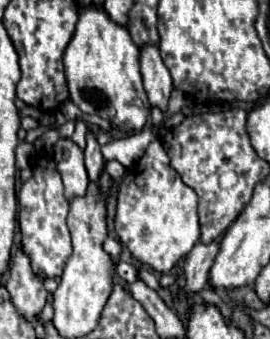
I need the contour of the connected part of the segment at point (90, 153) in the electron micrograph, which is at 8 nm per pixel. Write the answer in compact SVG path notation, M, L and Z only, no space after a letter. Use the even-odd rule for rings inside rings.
M87 129L87 147L85 147L85 167L87 167L87 173L89 173L89 179L91 181L97 181L99 179L99 173L103 171L103 165L105 165L105 159L101 155L101 147L97 143L97 137L91 129Z

